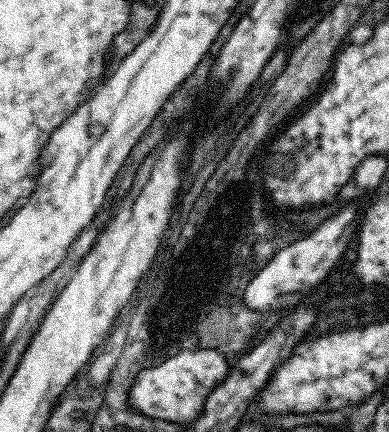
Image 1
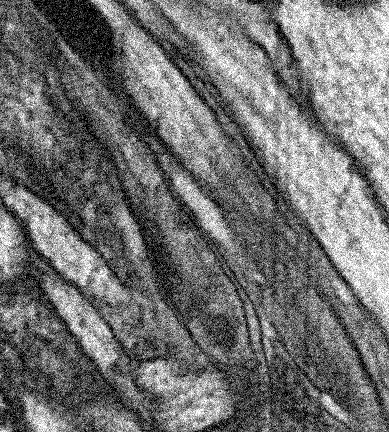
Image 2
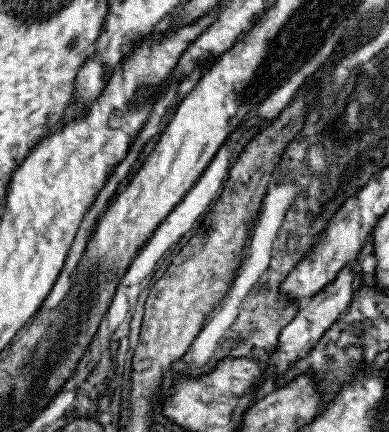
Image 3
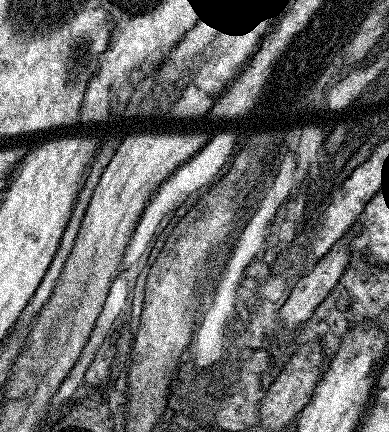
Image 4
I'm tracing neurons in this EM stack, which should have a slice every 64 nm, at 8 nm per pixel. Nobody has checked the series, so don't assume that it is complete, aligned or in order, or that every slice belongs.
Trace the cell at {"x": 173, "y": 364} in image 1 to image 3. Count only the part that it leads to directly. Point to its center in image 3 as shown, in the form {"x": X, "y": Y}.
{"x": 216, "y": 403}

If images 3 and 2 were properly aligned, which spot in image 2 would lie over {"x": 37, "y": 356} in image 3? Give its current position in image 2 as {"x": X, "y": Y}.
{"x": 358, "y": 356}

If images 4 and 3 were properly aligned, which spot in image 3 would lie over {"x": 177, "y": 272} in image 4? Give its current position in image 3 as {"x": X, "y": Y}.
{"x": 180, "y": 291}

